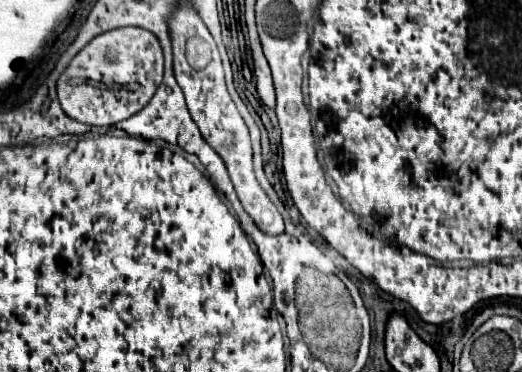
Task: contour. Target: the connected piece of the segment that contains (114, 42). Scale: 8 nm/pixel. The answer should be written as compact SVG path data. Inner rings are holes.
M124 26L96 36L78 52L58 78L58 98L70 118L94 126L112 126L140 112L156 94L162 78L164 56L158 38L146 28Z

